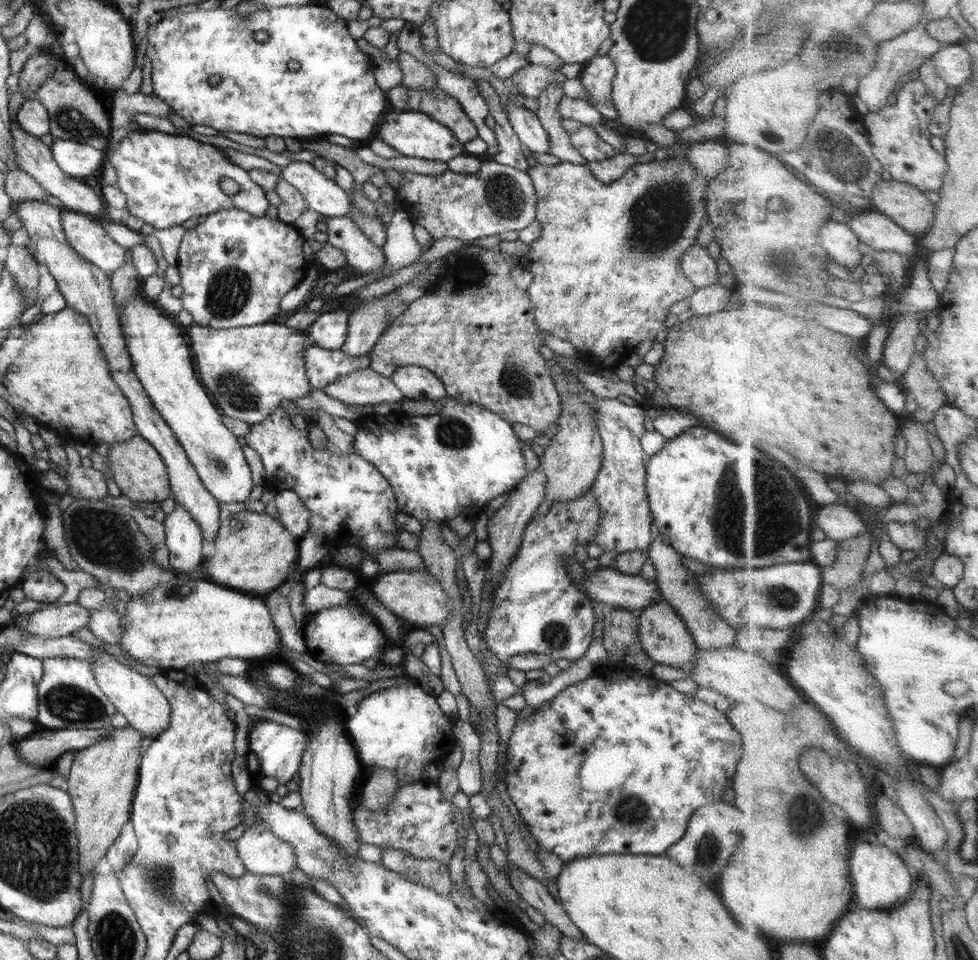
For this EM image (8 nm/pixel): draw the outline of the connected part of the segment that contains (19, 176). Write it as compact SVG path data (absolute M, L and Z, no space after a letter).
M9 169L6 172L4 190L14 202L25 200L44 201L51 195L36 182L33 176L22 169Z

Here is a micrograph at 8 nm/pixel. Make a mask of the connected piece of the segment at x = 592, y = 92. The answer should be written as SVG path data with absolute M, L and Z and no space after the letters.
M608 54L591 58L584 63L580 79L586 92L586 101L594 105L608 120L619 118L612 98L612 83L616 69Z

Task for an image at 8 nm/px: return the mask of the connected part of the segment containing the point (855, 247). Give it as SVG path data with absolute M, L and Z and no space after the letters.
M832 219L821 230L821 237L834 262L854 270L860 260L864 260L864 254L860 250L863 240L849 223Z

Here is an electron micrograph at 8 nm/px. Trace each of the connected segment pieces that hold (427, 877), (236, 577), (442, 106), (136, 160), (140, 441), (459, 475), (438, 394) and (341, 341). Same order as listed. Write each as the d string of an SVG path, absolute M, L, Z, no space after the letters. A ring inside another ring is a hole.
M386 847L381 848L382 865L402 878L432 888L440 896L448 896L454 885L449 876L449 868L438 860L418 860L404 851Z
M242 511L238 514L231 514L226 520L220 522L220 528L213 541L214 554L204 558L204 563L208 564L205 579L212 583L230 586L230 588L236 588L237 591L242 590L243 593L263 596L272 589L280 588L292 576L293 562L296 563L298 554L298 538L288 533L278 520L266 513Z
M437 86L431 90L408 89L410 108L404 110L423 112L434 117L434 120L450 128L454 136L463 144L478 136L476 127L454 97L450 97Z
M133 130L130 134L127 134L119 143L118 146L107 156L106 158L109 163L112 165L112 168L116 171L116 180L115 186L124 194L127 198L127 209L130 211L132 216L138 216L142 218L145 224L150 224L158 230L166 230L167 228L181 225L182 222L190 220L190 218L200 217L203 219L205 216L208 216L210 213L218 212L219 210L226 210L231 208L237 208L238 210L243 210L244 212L250 213L251 215L256 215L257 217L262 217L266 214L266 210L270 208L270 203L266 199L265 192L258 184L255 184L251 180L251 176L248 174L247 170L240 168L236 163L228 160L223 152L211 144L202 143L195 138L190 138L188 135L173 135L166 134L165 132L156 132L156 131L146 131L143 130ZM223 178L230 178L234 180L238 185L240 185L240 192L234 195L224 193L219 183Z
M134 435L124 443L112 443L106 456L110 468L111 478L118 485L121 494L136 502L160 502L166 498L173 498L166 465L160 454L149 444L143 436Z
M464 404L464 420L443 413L408 416L396 412L386 416L363 414L353 422L358 427L358 432L354 435L353 452L375 466L388 480L400 513L414 517L421 523L440 521L448 524L458 516L474 521L490 500L508 490L514 490L527 475L520 440L516 437L513 426L490 410L476 405Z
M421 366L397 368L389 376L406 399L434 401L447 397L446 386L436 374Z
M321 311L321 315L305 330L313 338L313 344L325 349L340 349L346 342L349 329L348 311Z

